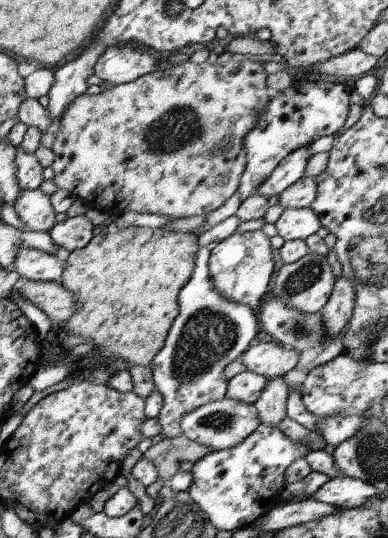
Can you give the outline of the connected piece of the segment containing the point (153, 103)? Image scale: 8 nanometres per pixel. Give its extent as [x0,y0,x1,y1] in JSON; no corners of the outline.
[51,58,271,219]

